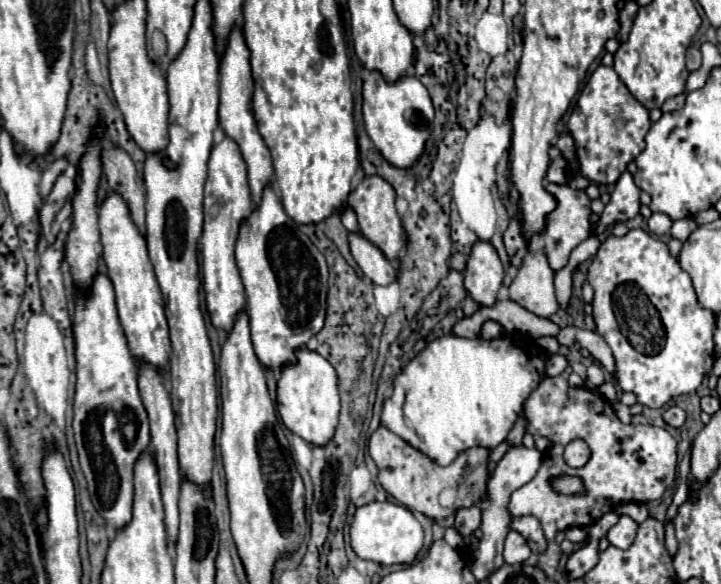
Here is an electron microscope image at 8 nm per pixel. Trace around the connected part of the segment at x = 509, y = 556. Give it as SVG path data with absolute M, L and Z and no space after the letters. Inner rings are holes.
M510 530L506 536L506 542L504 542L504 560L508 564L522 564L524 560L528 560L530 554L532 552L530 552L530 546L524 540L524 536L516 530Z

